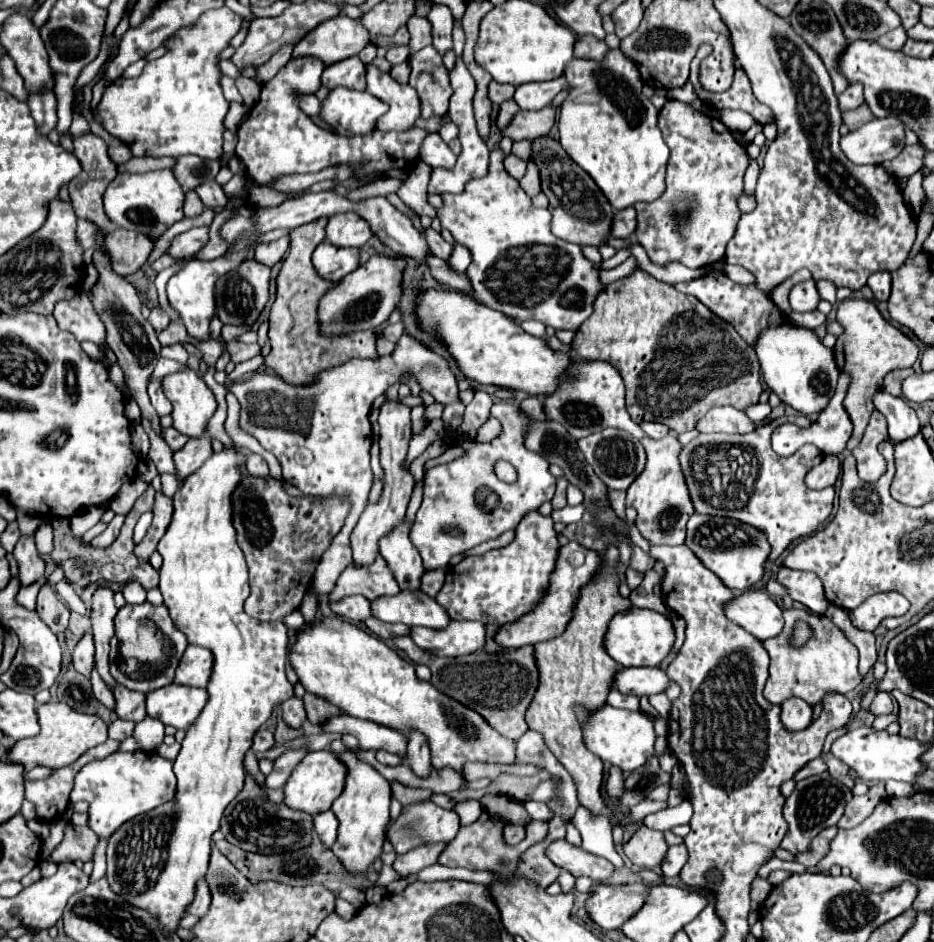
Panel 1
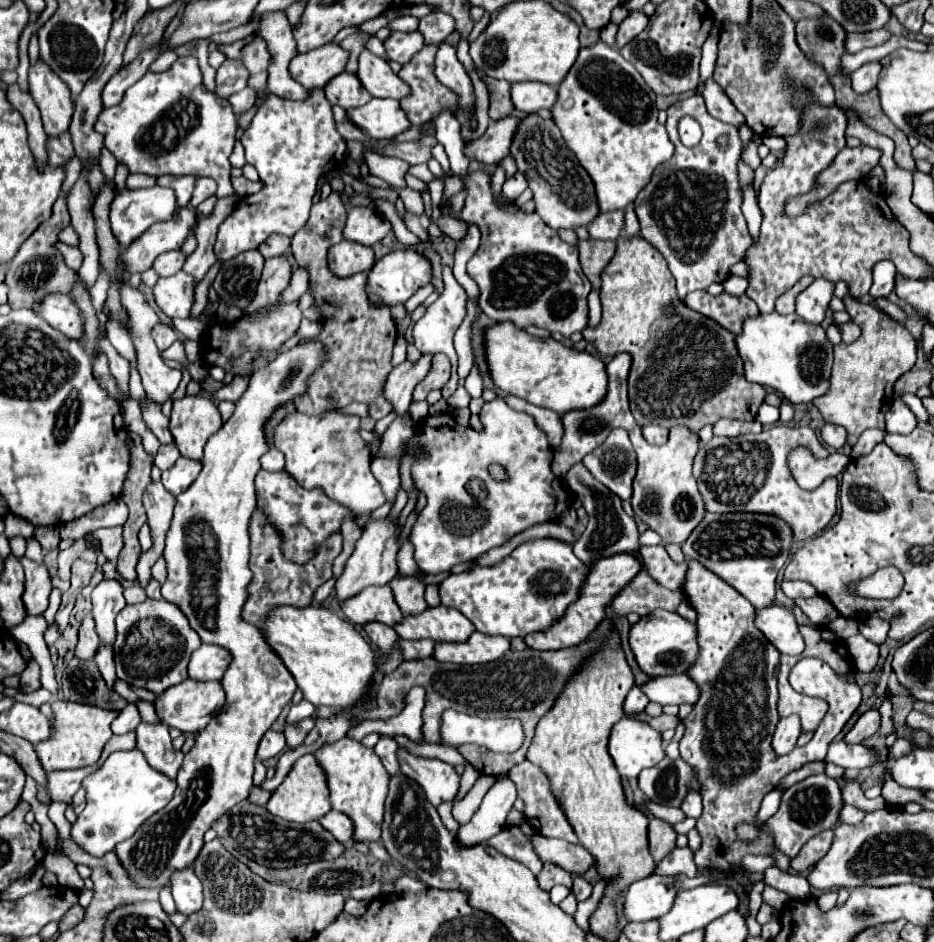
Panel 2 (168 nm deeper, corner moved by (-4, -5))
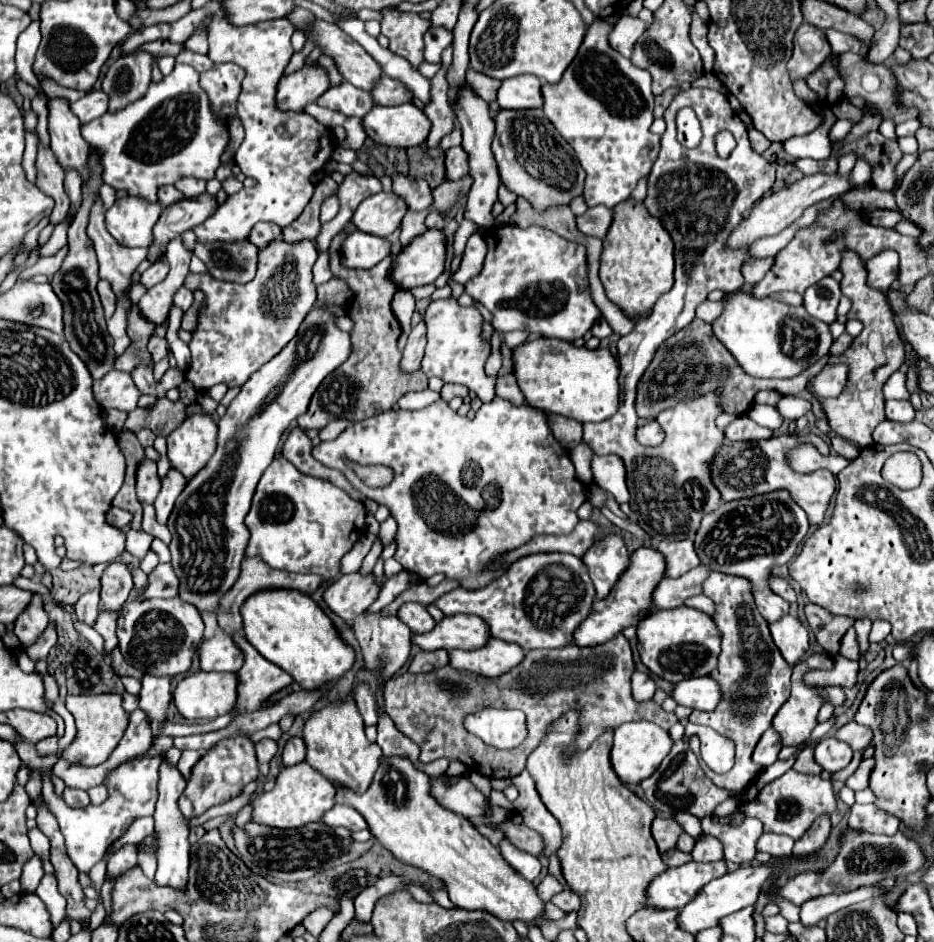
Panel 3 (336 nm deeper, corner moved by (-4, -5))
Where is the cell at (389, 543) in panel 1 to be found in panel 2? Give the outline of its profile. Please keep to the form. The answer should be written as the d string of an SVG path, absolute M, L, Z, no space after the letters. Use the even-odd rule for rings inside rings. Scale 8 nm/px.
M397 577L389 585L393 589L395 603L399 605L403 615L419 615L421 611L425 611L425 583L419 577Z

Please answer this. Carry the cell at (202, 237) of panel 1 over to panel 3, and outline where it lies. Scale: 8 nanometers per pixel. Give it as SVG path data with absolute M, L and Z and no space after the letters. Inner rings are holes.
M157 261L157 263L153 263L153 265L151 265L143 275L141 275L141 283L149 289L149 287L161 283L161 281L165 279L167 273L169 273L169 265L167 265L167 261L165 261L165 263Z

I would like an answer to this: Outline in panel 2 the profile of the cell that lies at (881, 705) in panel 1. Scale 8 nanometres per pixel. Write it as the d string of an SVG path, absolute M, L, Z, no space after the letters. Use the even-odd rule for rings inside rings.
M873 709L865 711L857 719L857 723L851 727L851 731L843 737L843 741L847 741L847 743L863 743L865 739L869 739L879 729L879 721L881 721L879 711L873 711Z

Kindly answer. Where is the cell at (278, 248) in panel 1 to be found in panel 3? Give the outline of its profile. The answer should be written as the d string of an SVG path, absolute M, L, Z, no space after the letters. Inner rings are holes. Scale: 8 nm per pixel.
M257 223L249 235L249 241L253 245L257 245L259 249L261 247L267 247L273 239L281 239L283 237L283 231L279 225L273 225L273 223Z

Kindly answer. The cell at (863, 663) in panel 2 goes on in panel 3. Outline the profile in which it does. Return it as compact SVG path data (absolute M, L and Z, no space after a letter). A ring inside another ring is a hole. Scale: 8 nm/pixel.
M861 619L855 621L855 631L857 631L857 643L861 649L861 655L865 655L869 651L869 631L871 631L871 621L869 619Z

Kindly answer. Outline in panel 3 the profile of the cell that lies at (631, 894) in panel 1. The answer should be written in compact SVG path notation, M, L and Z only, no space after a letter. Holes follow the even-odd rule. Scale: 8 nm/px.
M725 861L715 863L685 863L685 867L667 869L657 875L653 883L649 883L645 891L645 907L653 907L659 911L667 909L683 909L695 893L709 883L713 877L721 877L727 873Z

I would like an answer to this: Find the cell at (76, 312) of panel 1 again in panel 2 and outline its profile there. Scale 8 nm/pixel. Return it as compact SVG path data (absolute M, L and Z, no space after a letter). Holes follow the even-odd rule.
M49 293L39 303L33 305L33 311L45 319L53 329L61 331L71 339L79 339L83 335L83 319L81 311L73 303L69 295Z

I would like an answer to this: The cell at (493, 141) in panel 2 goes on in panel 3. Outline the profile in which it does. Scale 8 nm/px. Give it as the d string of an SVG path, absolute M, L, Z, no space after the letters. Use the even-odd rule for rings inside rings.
M459 145L459 147L451 147L445 151L445 167L447 167L447 177L451 181L459 181L463 175L467 175L467 169L469 169L469 163L467 163L467 155L465 155L465 149Z

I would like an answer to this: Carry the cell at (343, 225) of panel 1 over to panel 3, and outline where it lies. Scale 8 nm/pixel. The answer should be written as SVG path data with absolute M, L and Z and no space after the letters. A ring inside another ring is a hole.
M377 193L367 197L351 217L351 223L369 235L389 237L407 213L407 205L395 193Z

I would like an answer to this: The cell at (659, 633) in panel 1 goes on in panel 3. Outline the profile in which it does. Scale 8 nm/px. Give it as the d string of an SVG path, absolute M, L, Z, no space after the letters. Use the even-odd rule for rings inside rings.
M675 607L667 611L655 611L637 625L639 655L643 665L657 677L679 683L691 677L709 675L717 665L717 655L721 651L721 635L715 629L715 623L703 611L691 607Z

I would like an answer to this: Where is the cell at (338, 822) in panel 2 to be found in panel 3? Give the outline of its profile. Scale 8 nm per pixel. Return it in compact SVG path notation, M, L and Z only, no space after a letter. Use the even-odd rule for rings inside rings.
M335 805L333 809L329 809L323 819L325 825L329 827L347 827L349 831L361 831L367 829L365 819L353 809L353 807L345 807L345 805Z

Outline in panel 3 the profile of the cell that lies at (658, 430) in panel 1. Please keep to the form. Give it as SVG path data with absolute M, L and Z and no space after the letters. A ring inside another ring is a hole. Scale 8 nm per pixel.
M649 421L637 429L637 441L641 445L649 445L649 447L659 445L663 441L663 437L665 437L665 433L661 431L661 425L657 421Z

